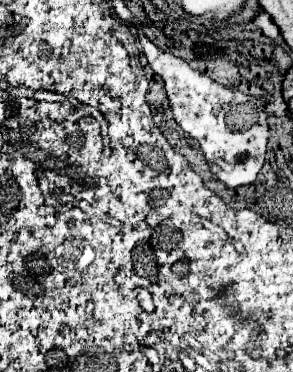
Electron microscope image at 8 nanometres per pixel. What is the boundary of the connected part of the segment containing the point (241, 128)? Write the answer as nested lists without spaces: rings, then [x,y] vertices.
[[[142,28],[138,30],[138,40],[152,70],[160,74],[160,78],[164,80],[170,108],[174,112],[174,120],[178,122],[178,126],[190,138],[196,138],[200,142],[200,148],[210,164],[222,158],[232,166],[230,174],[224,172],[224,176],[218,178],[224,180],[224,184],[230,188],[252,184],[266,160],[266,144],[270,138],[264,102],[260,98],[242,94],[240,90],[222,86],[210,76],[194,70],[186,60],[160,50],[158,46],[154,46],[154,42],[150,42],[144,36]]]

